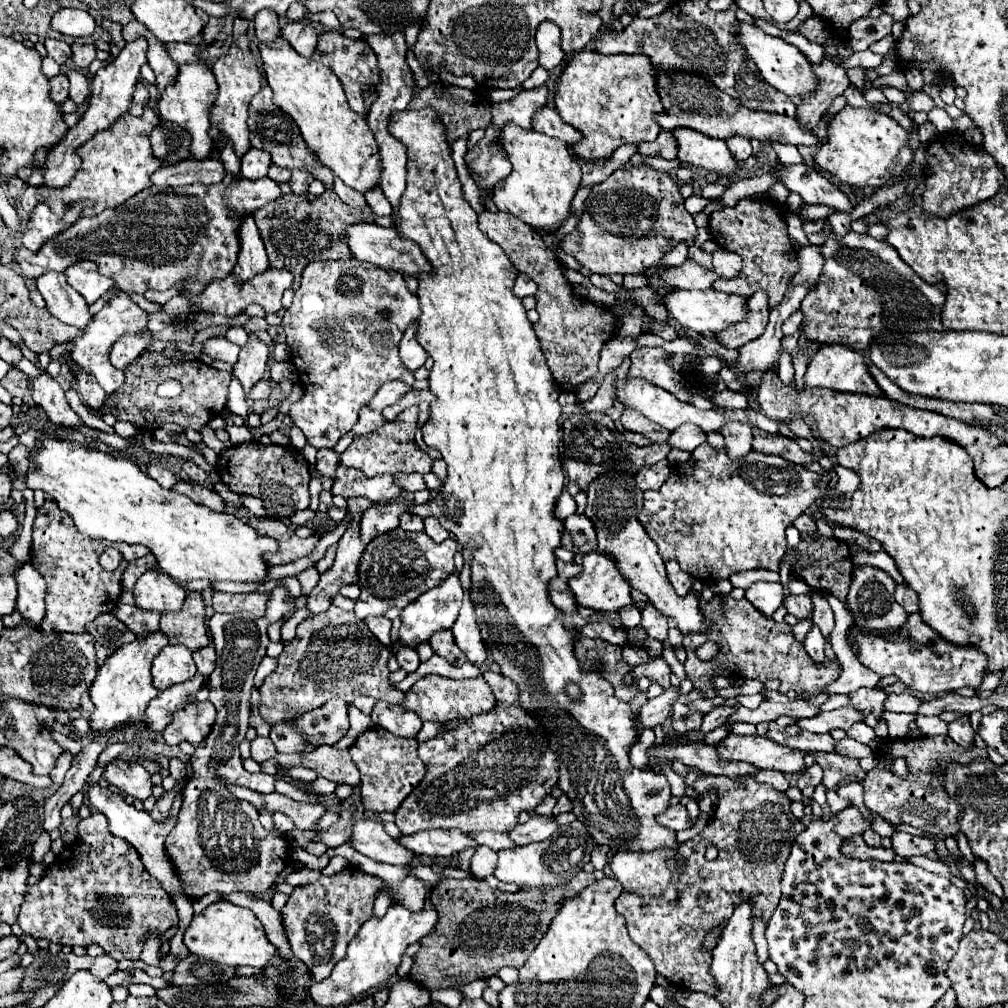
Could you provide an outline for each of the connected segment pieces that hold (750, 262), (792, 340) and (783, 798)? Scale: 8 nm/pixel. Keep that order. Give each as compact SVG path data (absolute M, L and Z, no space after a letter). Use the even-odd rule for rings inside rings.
M743 198L733 208L721 208L713 212L713 216L709 218L709 232L725 250L737 252L743 258L741 272L729 281L718 278L713 288L743 296L753 296L757 290L765 290L769 294L769 306L779 304L787 288L787 280L791 280L791 276L795 274L797 252L789 242L787 224L779 216L775 202L771 206L767 200Z
M803 323L799 327L799 330L791 335L791 336L784 336L781 340L781 349L779 351L779 356L781 356L782 353L787 352L787 353L792 353L795 351L798 345L798 341L800 336L802 335L803 332Z
M701 774L695 780L693 788L713 790L713 794L717 796L717 808L711 824L707 824L707 828L697 838L687 840L679 846L679 860L687 860L683 876L675 884L669 882L667 864L663 864L663 856L667 856L667 852L617 852L613 856L611 870L613 876L623 884L623 892L615 902L617 912L627 920L631 940L651 956L657 974L665 976L671 984L677 984L679 988L705 992L713 996L715 984L711 980L711 974L707 972L707 968L711 966L711 952L701 950L705 934L721 920L727 920L733 914L733 908L743 900L753 902L753 916L763 914L763 918L769 920L781 896L779 882L783 874L783 864L789 856L795 836L803 830L803 824L791 814L791 800L787 798L787 794L777 792L771 784L761 784L751 778L733 780L727 776ZM709 844L719 848L719 856L713 862L705 858L705 848Z

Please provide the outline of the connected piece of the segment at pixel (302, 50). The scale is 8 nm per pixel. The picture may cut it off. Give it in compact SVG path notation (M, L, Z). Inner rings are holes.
M287 22L281 28L283 40L287 40L301 56L313 56L317 48L317 32L303 22Z

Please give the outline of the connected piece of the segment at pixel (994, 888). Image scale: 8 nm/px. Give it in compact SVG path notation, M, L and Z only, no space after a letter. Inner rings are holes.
M975 860L975 874L977 874L977 882L985 888L985 890L989 890L989 892L993 892L995 896L999 896L999 898L1003 898L1003 888L1001 888L1001 884L997 882L997 878L987 870L987 864L983 862L983 860Z

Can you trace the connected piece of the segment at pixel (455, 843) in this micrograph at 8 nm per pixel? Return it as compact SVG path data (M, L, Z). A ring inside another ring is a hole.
M423 830L401 836L399 844L417 856L453 856L467 846L477 846L467 834L455 830Z

